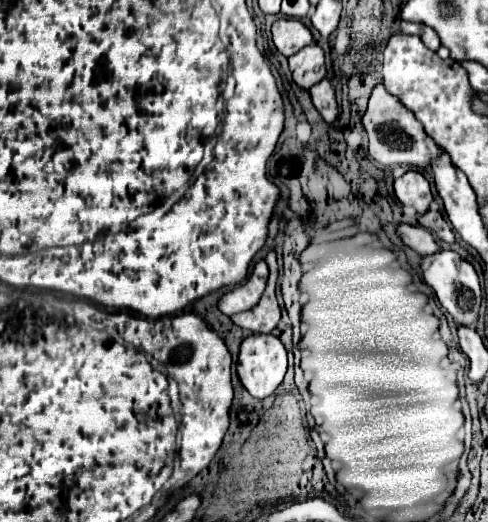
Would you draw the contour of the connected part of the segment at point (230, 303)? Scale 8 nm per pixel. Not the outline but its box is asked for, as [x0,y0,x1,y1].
[218,260,268,316]

